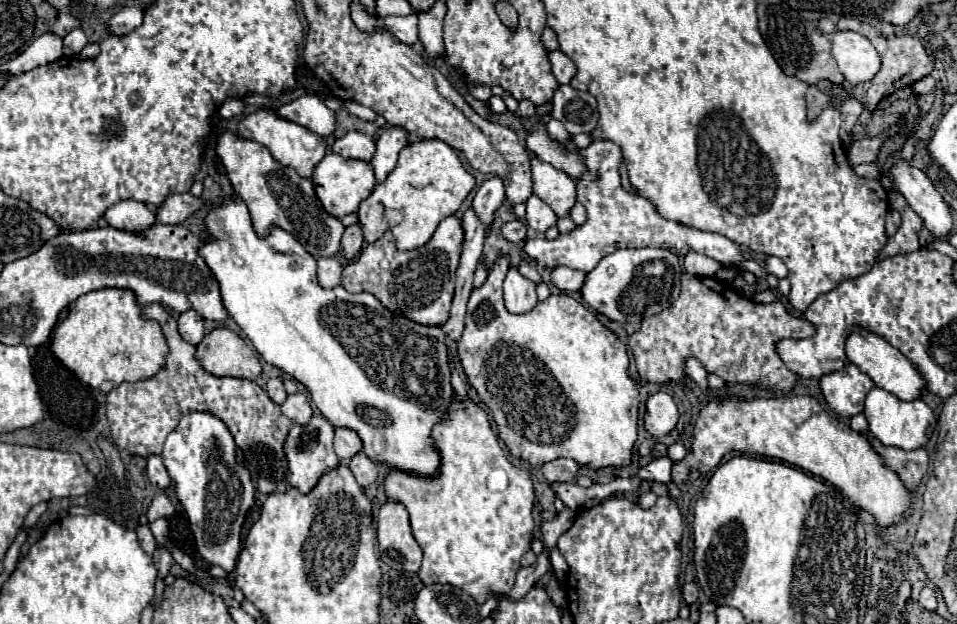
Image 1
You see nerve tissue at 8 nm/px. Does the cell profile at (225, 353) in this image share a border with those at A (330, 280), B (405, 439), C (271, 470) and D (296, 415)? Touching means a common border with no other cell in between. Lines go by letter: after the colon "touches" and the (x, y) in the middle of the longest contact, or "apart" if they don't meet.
A: apart
B: touches (255, 350)
C: touches (216, 374)
D: apart

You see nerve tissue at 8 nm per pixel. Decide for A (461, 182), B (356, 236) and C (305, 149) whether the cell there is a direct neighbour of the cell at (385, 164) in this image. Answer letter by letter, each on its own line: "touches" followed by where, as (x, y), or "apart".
A: touches (395, 165)
B: apart
C: apart

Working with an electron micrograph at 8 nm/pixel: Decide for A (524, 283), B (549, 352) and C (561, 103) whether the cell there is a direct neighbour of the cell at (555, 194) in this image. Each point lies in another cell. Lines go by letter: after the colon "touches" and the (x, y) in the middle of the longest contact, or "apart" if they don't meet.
A: apart
B: apart
C: apart

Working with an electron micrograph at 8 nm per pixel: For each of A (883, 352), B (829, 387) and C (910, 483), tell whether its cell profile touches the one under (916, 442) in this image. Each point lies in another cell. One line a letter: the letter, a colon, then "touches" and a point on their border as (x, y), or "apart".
A: touches (895, 394)
B: touches (865, 398)
C: touches (893, 445)

